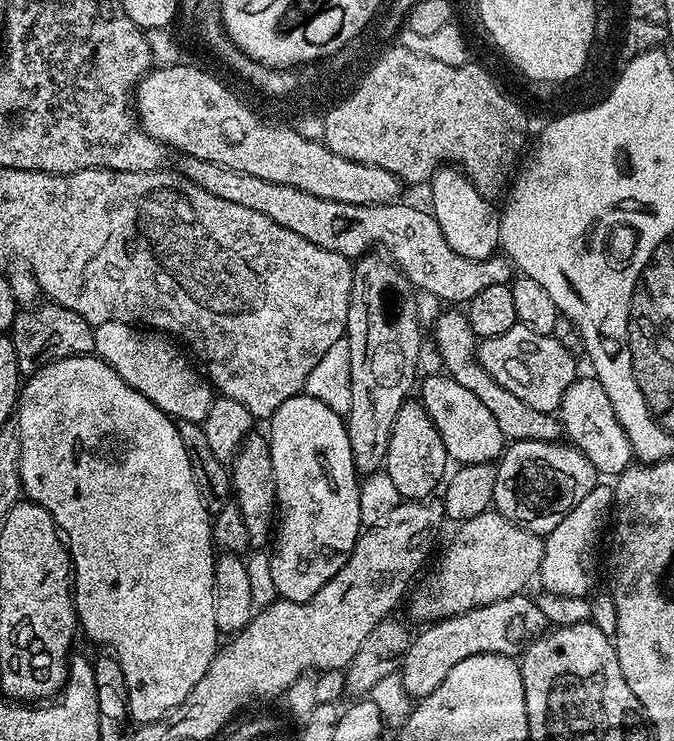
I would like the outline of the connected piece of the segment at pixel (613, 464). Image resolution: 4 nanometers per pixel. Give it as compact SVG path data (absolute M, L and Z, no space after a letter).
M581 375L568 387L566 394L562 394L558 417L563 425L563 435L571 441L579 452L586 454L586 458L590 458L590 462L595 466L597 473L601 477L615 478L621 476L628 469L629 464L633 463L632 443L622 426L622 422L618 422L618 414L614 414L614 406L610 404L610 397L606 394L606 390L602 390L602 386L596 381L595 375L587 375Z

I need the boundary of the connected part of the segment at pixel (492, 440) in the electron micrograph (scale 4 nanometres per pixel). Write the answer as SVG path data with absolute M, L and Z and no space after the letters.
M441 374L425 380L423 377L418 384L418 399L438 434L442 434L442 446L446 446L449 461L457 465L491 464L504 455L506 439L497 419L476 394L460 386L452 376Z

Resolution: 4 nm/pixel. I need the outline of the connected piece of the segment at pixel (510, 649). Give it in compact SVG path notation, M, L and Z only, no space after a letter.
M521 594L471 608L462 614L437 620L421 628L424 629L417 636L415 633L411 637L398 673L406 694L416 702L434 694L434 690L442 686L446 674L450 674L458 662L466 662L466 658L482 654L519 657L536 637L549 631L550 623L535 599L531 595L528 597L528 594Z

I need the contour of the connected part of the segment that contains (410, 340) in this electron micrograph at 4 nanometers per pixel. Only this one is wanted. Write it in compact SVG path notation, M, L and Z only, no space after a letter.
M369 254L355 261L346 333L350 350L351 391L346 423L350 438L350 454L354 458L357 473L364 478L384 468L384 459L390 450L394 418L398 418L398 410L402 410L402 406L417 387L416 367L420 364L420 329L422 329L419 312L416 309L417 289L412 287L412 283L402 275L391 259L376 255L380 254Z

